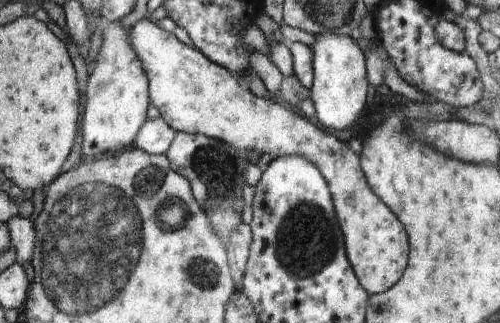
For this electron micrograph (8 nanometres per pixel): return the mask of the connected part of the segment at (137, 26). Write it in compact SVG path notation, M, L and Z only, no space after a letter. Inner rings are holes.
M149 16L133 19L130 24L131 45L134 47L142 67L149 76L151 89L150 103L160 111L162 119L178 132L202 134L238 148L245 153L256 151L258 154L268 153L272 159L283 156L302 156L310 160L322 174L328 184L333 206L344 234L345 250L348 261L360 282L369 295L381 294L389 290L404 273L408 261L408 237L402 223L396 215L378 199L377 194L369 186L364 169L358 163L358 157L338 141L334 135L326 133L318 125L310 123L302 115L298 117L290 107L281 100L253 94L238 75L228 68L214 63L203 52L180 42L174 34L164 31Z

